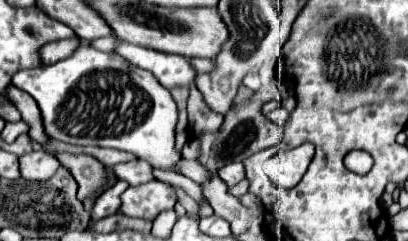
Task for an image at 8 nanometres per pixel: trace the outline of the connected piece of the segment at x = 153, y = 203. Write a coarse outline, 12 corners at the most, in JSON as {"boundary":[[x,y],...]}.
{"boundary":[[161,180],[127,188],[121,212],[155,220],[177,202],[175,188]]}

